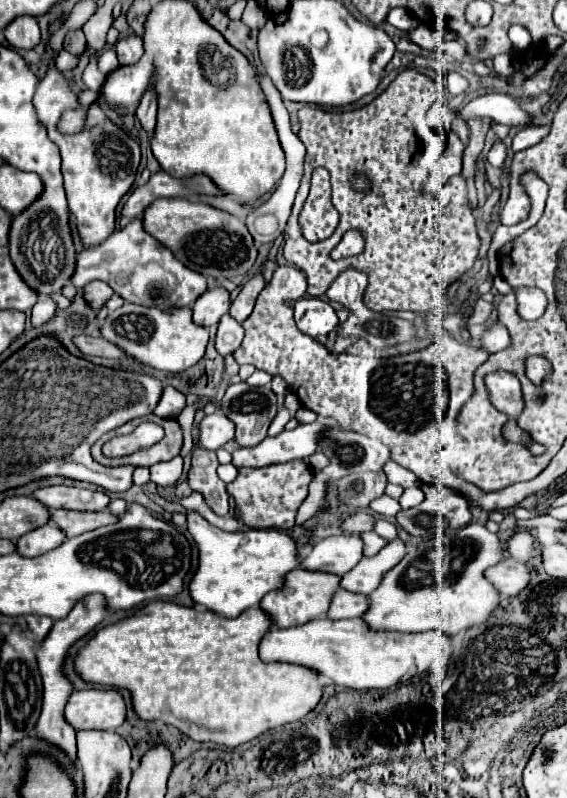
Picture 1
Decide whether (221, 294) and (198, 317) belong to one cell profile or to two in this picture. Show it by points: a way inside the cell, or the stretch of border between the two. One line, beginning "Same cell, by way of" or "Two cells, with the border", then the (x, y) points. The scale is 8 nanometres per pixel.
Same cell, by way of (206, 302)

